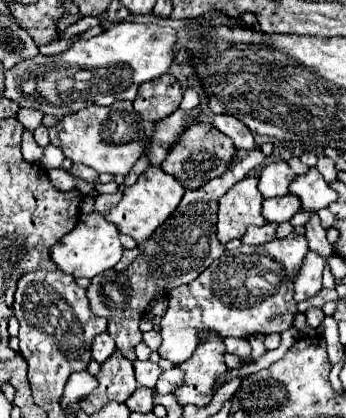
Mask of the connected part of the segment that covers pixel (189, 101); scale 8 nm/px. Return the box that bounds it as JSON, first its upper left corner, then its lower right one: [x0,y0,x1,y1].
[180,88,200,110]

